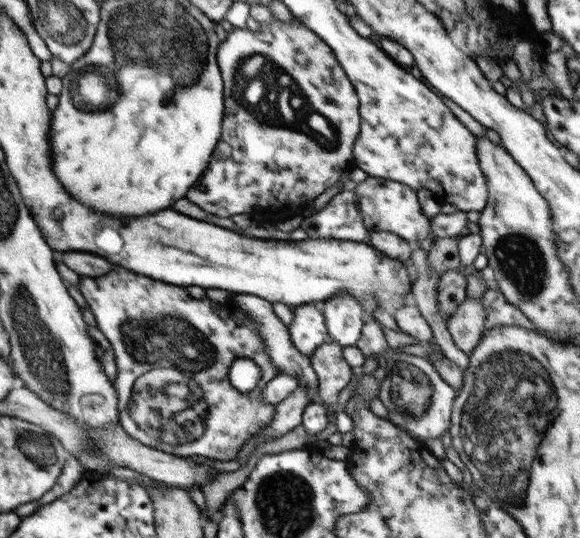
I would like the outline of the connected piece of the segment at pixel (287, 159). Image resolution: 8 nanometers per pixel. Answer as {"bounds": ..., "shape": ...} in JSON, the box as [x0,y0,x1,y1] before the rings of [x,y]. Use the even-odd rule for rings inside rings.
{"bounds":[187,18,361,218],"shape":[[[274,18],[269,24],[261,24],[261,29],[255,32],[247,27],[235,27],[219,45],[217,64],[219,64],[221,74],[223,74],[225,90],[223,134],[221,134],[217,148],[213,151],[211,160],[205,172],[203,172],[202,178],[195,184],[195,188],[189,188],[187,199],[199,205],[210,214],[225,218],[245,212],[261,212],[261,210],[269,210],[269,208],[283,208],[289,202],[299,206],[303,202],[313,201],[319,194],[323,194],[327,188],[331,188],[338,182],[343,173],[353,166],[354,156],[352,148],[361,126],[360,100],[354,86],[345,74],[344,68],[339,64],[336,54],[310,28],[303,26],[297,20],[285,24],[285,22]],[[237,92],[244,94],[250,104],[241,104],[245,100],[235,100],[233,96],[237,96]]]}

